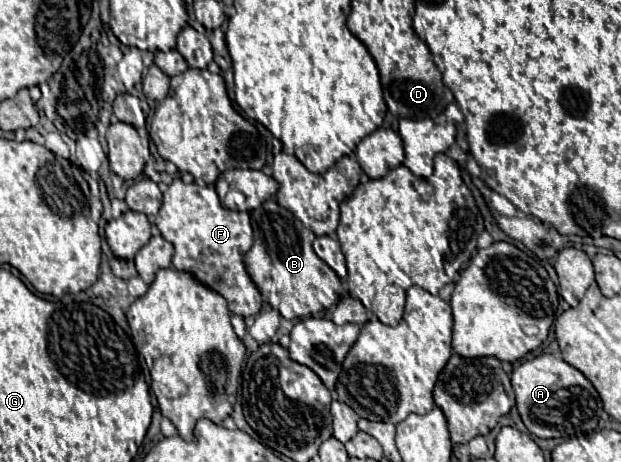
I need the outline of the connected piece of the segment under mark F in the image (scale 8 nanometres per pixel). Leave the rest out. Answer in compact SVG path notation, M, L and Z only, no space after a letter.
M180 178L164 192L162 208L156 216L156 226L162 236L174 244L172 266L176 270L188 270L212 290L220 292L232 314L254 316L262 308L262 298L250 280L244 266L244 252L250 250L253 239L251 217L248 212L224 208L214 188L184 184Z

